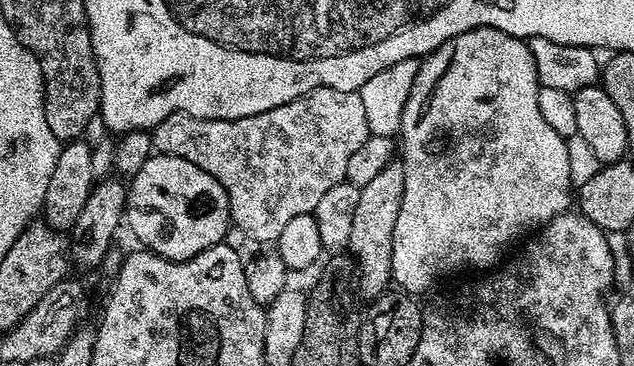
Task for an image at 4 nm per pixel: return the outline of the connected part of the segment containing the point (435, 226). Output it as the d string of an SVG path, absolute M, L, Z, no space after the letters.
M481 27L468 33L460 33L419 62L416 81L412 81L412 93L408 93L408 101L402 114L400 162L404 169L404 193L400 201L400 213L396 217L396 229L392 233L392 279L395 284L399 283L397 286L403 292L418 297L421 291L428 290L437 279L442 279L445 275L466 270L482 273L487 269L497 268L514 242L517 244L523 237L537 232L558 215L567 214L569 207L566 206L572 203L572 184L568 173L566 139L556 133L556 129L552 129L548 121L544 121L540 105L536 102L539 86L538 66L530 52L529 42L495 27Z

